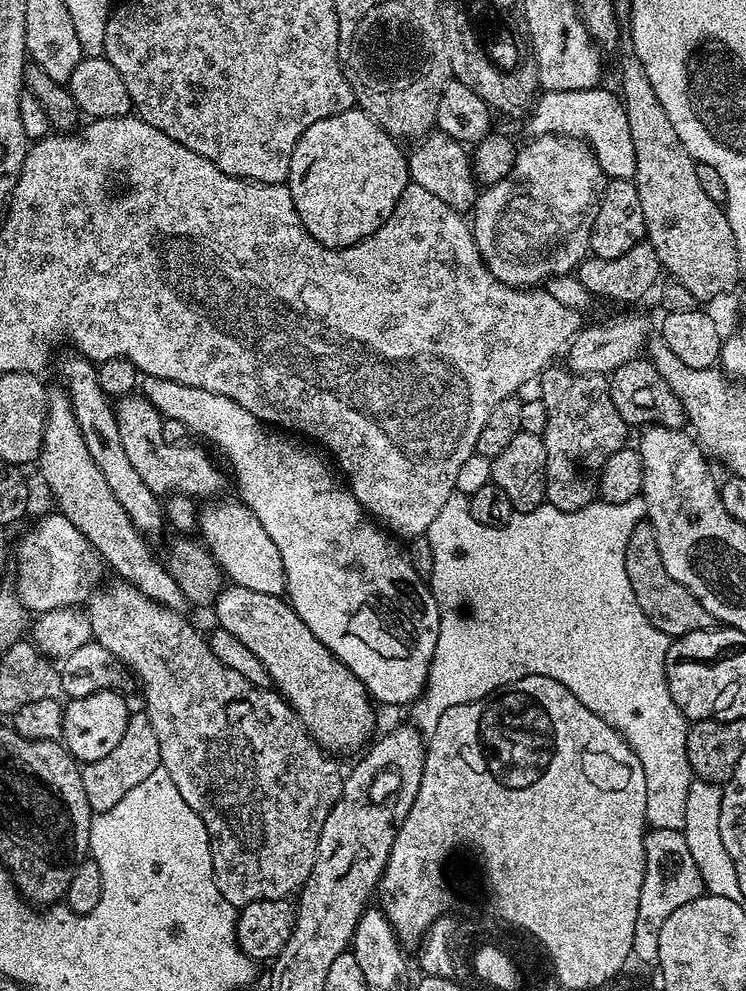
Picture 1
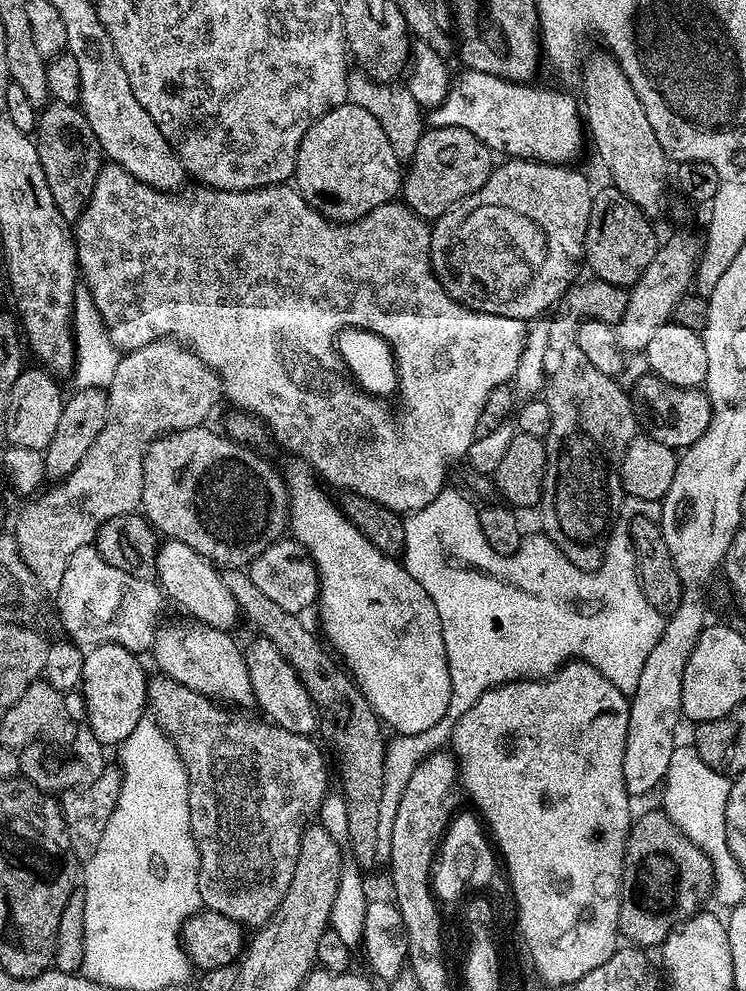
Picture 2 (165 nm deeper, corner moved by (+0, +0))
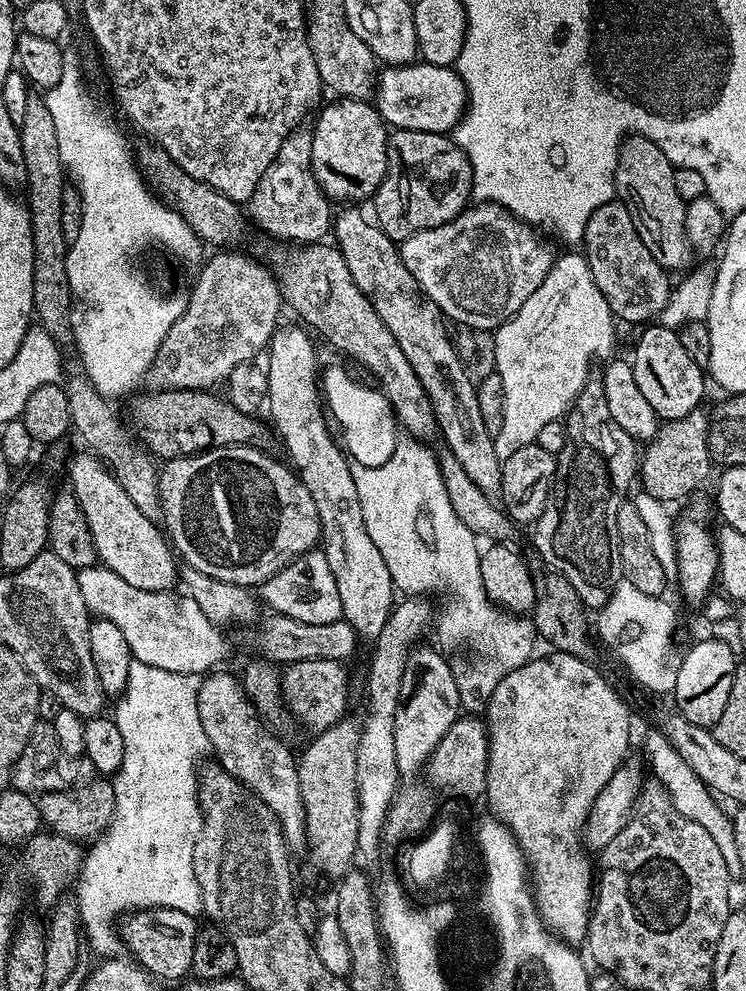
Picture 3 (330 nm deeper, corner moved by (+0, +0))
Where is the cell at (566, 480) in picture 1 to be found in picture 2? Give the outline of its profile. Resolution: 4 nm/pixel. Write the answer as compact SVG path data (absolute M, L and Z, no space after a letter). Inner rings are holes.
M587 279L573 283L560 297L559 305L555 309L556 317L546 324L548 329L544 355L546 383L542 398L550 406L550 434L544 440L546 474L538 513L540 512L540 520L544 523L543 535L552 540L554 546L558 546L560 553L582 571L595 572L604 561L609 535L618 520L616 515L622 512L622 505L626 500L625 490L620 485L620 463L630 442L638 434L638 425L636 414L632 411L632 397L625 389L624 392L620 389L621 381L602 374L602 370L595 368L590 363L590 358L582 354L576 341L576 331L581 320L604 314L600 312L613 314L624 312L628 305L628 292L605 280Z

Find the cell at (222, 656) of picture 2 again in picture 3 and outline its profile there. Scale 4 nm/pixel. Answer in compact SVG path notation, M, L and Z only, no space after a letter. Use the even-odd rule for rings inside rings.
M224 670L205 675L196 689L198 718L202 718L202 730L208 739L211 755L220 767L225 768L274 813L289 849L293 853L303 853L306 848L304 807L302 790L298 790L297 757L294 752L292 756L291 750L276 737L279 735L261 720L252 699L246 694L241 677L220 671Z

